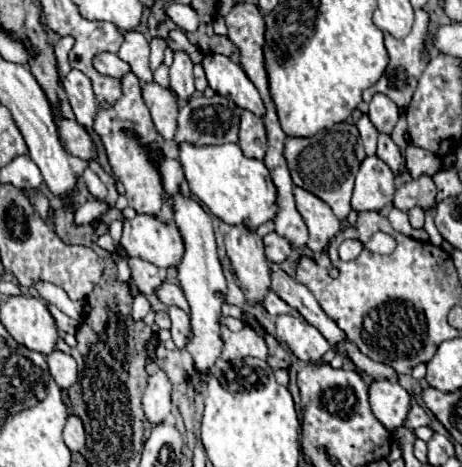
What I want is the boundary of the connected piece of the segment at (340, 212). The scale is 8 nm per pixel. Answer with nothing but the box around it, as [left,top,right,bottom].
[283,122,363,222]

